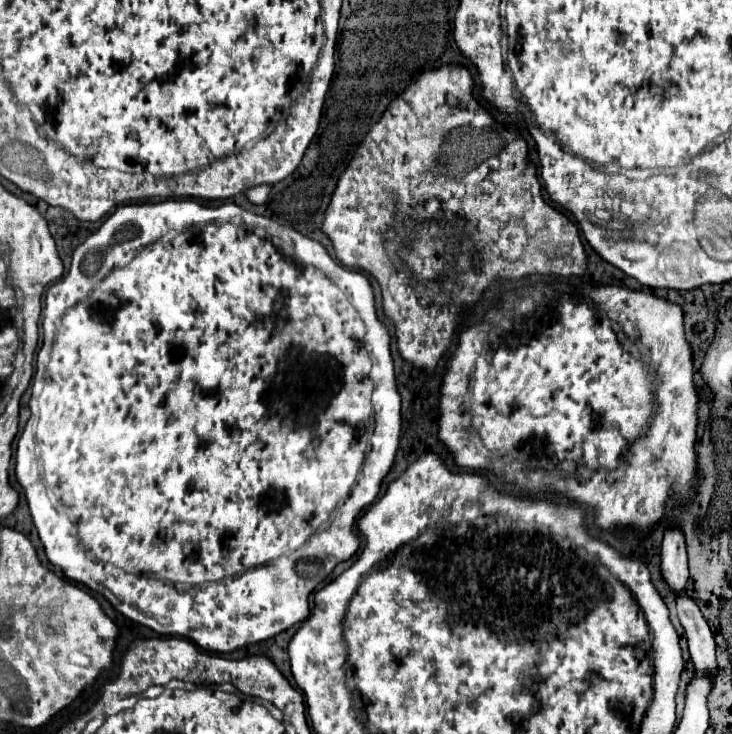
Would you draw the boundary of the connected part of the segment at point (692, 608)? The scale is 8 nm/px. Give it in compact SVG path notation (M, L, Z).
M682 593L682 595L676 595L676 609L678 609L678 619L688 637L690 657L694 661L696 673L716 675L714 633L710 631L706 619L702 617L700 607L696 605L694 599L690 599L688 595Z

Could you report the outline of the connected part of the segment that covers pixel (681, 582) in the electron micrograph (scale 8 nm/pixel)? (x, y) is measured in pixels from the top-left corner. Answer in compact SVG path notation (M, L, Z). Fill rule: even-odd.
M668 527L664 531L662 541L662 575L666 583L682 593L688 581L688 557L686 557L686 541L680 527Z

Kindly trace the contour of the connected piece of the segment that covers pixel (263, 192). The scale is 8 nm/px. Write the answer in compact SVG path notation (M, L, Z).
M256 187L256 189L246 191L246 197L248 197L250 203L254 203L254 205L262 205L262 203L266 203L268 193L270 193L270 187Z

